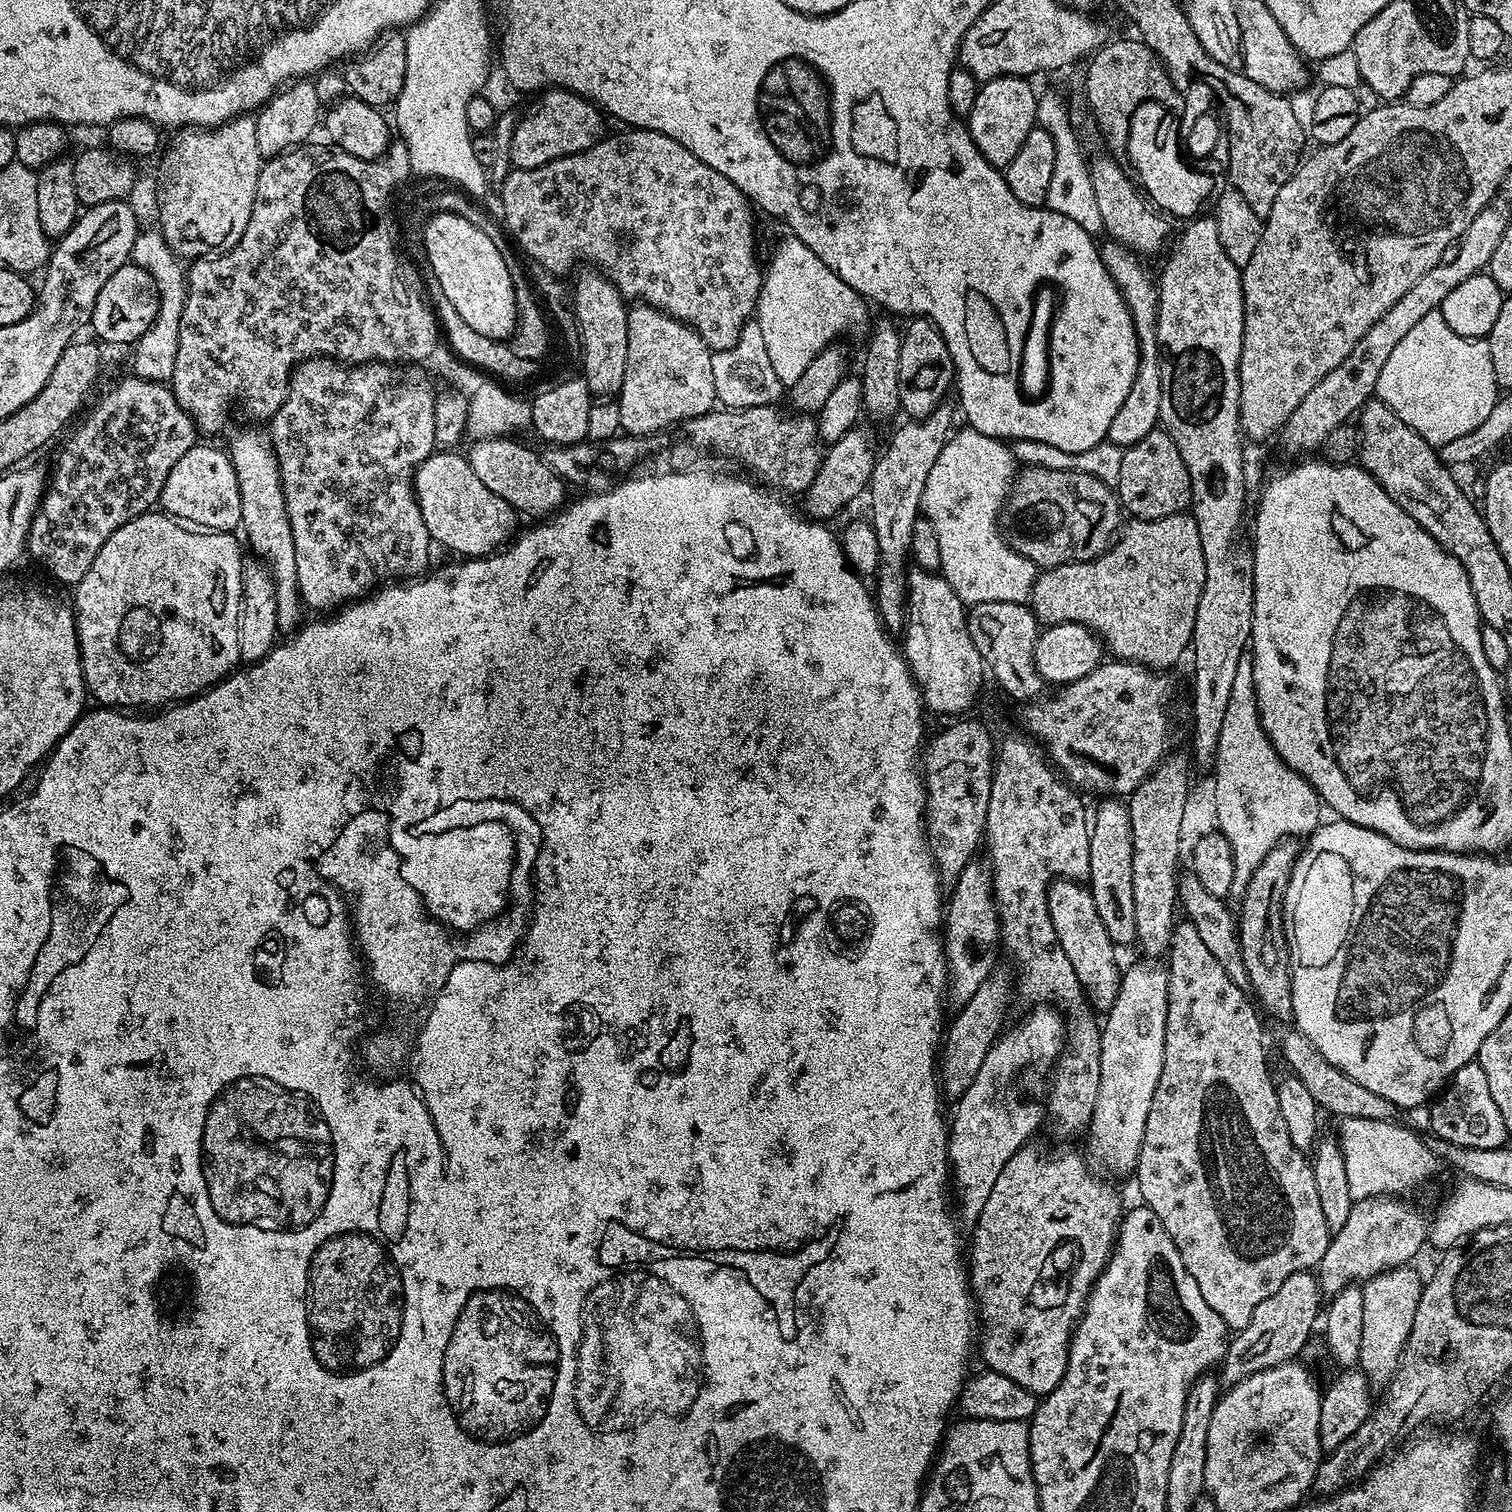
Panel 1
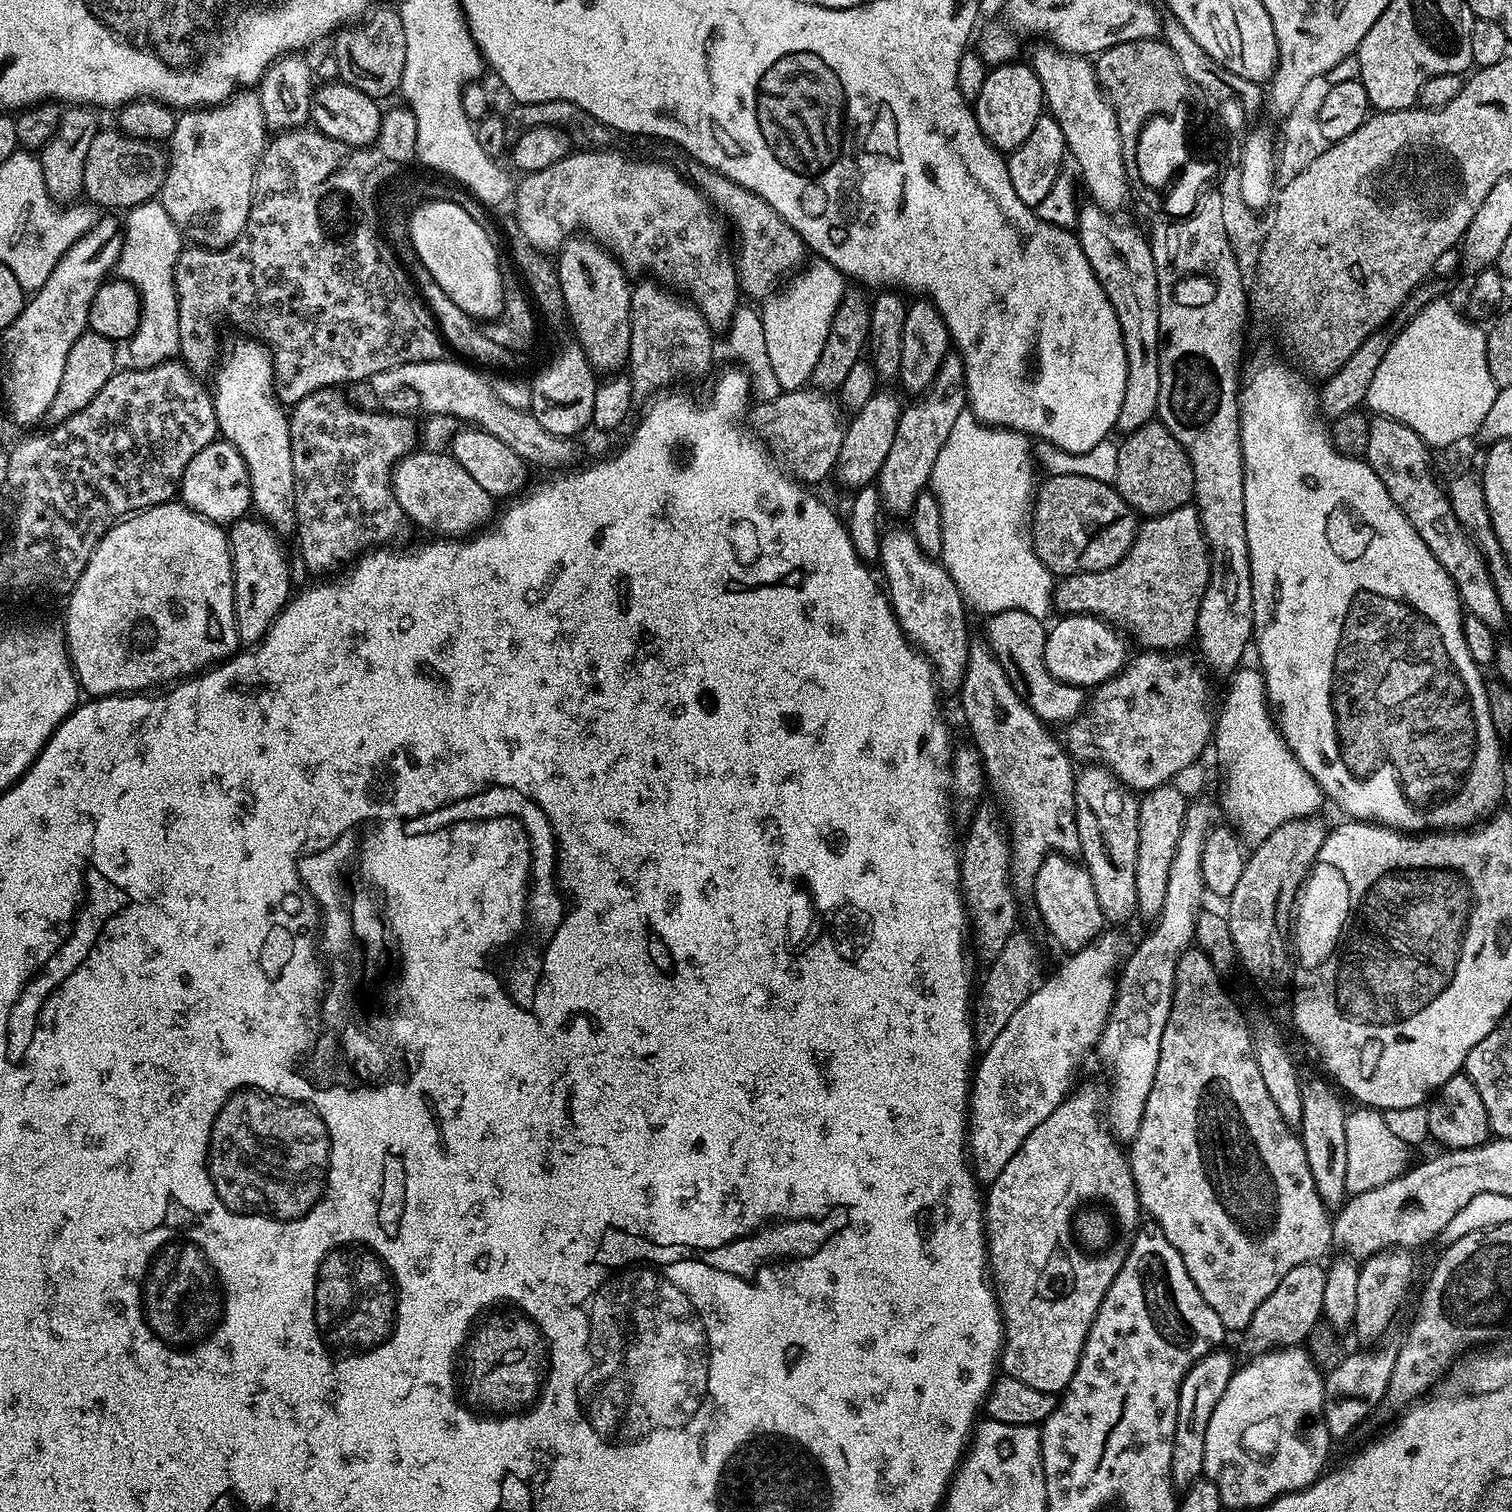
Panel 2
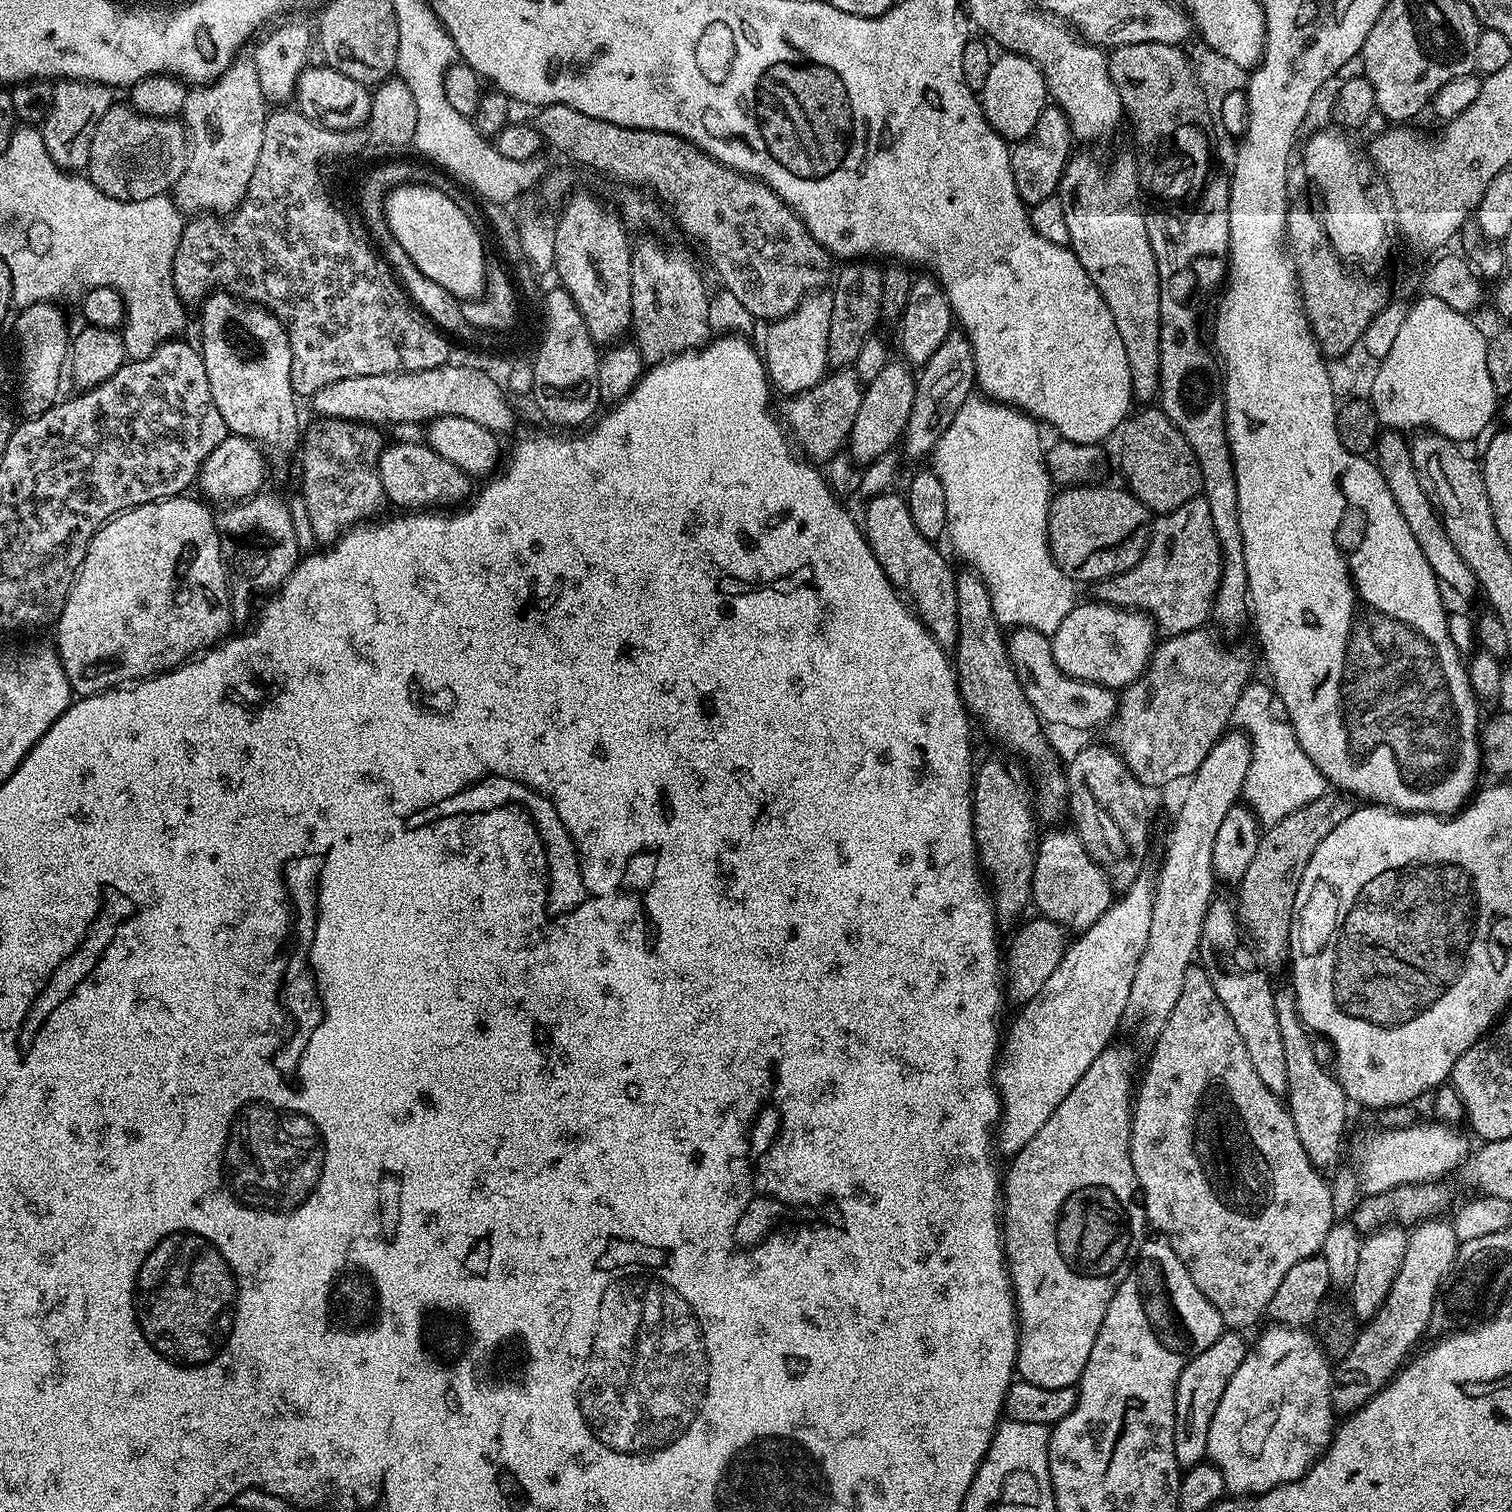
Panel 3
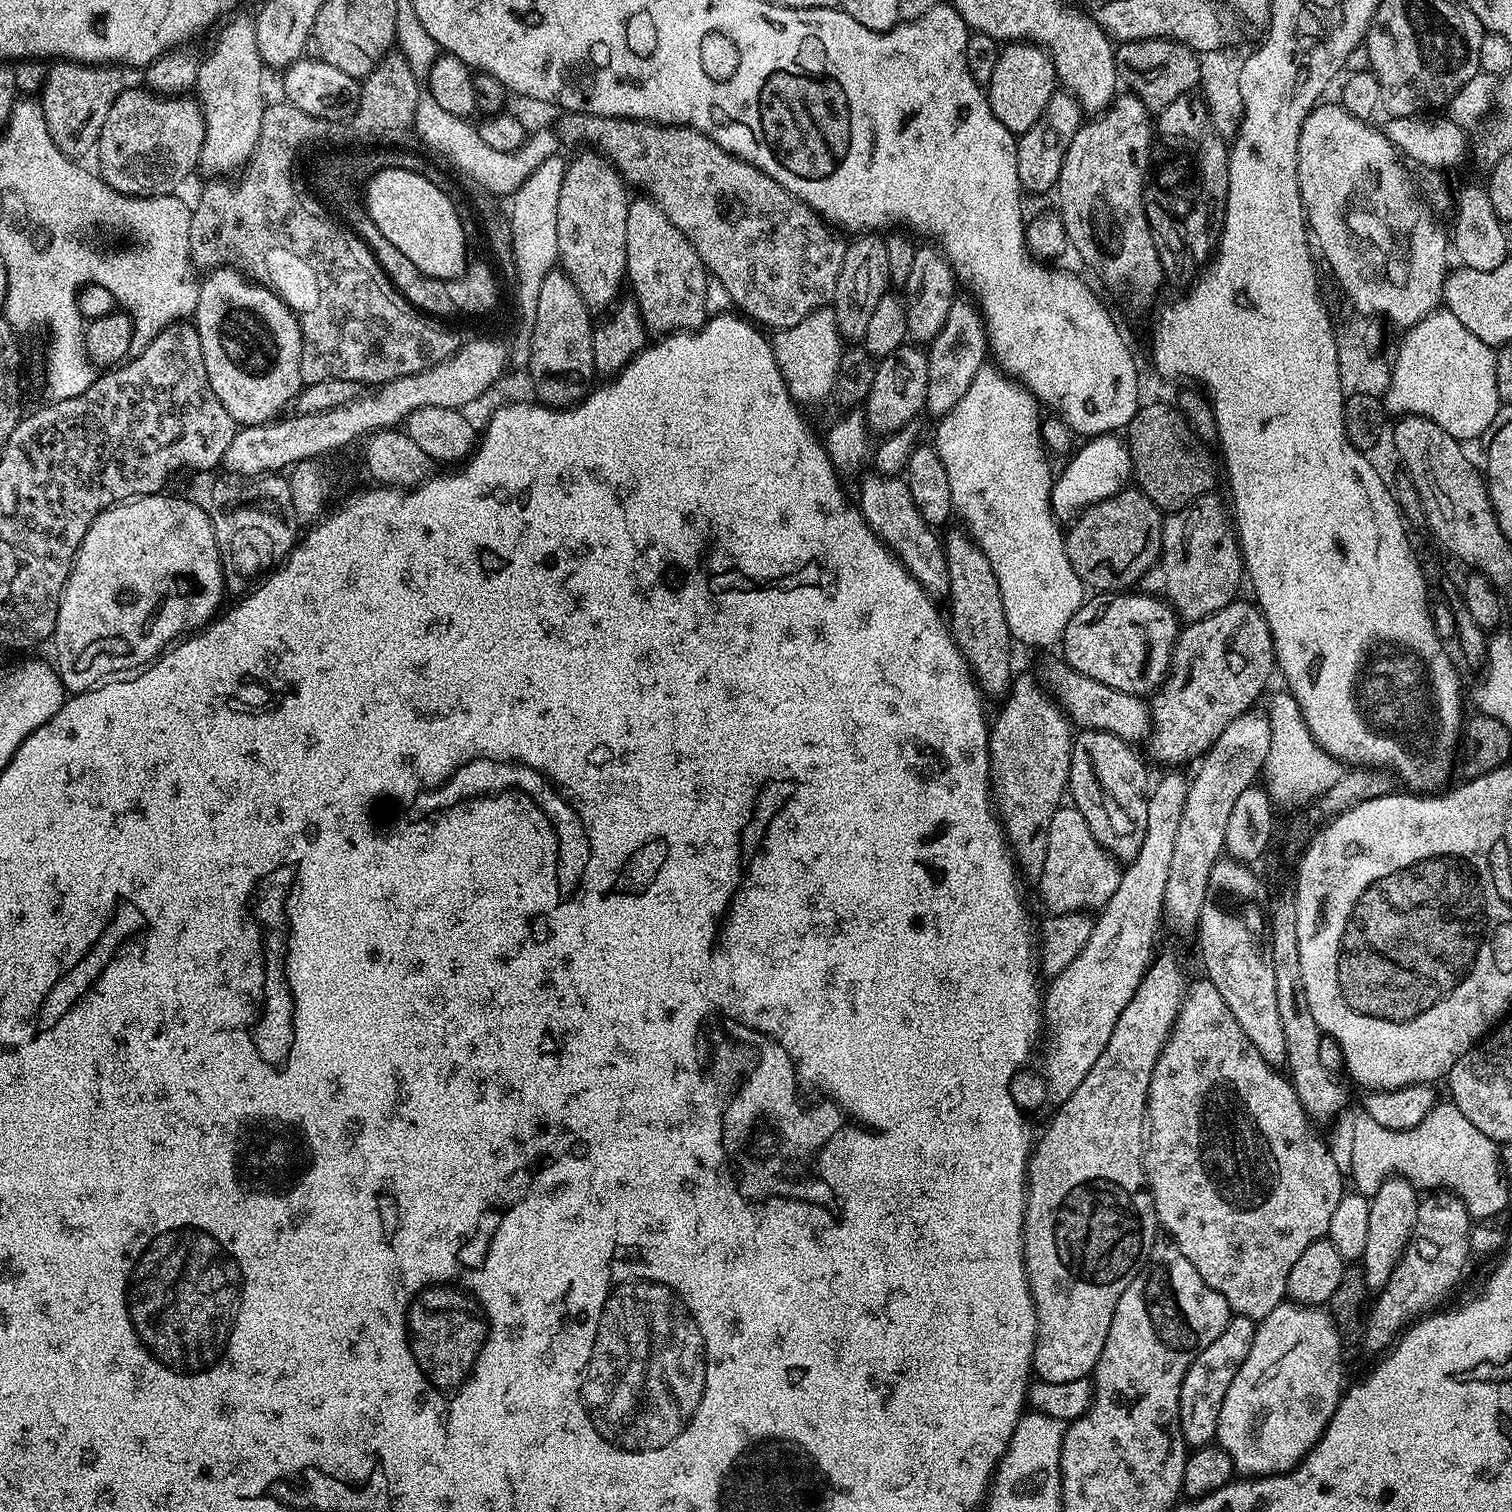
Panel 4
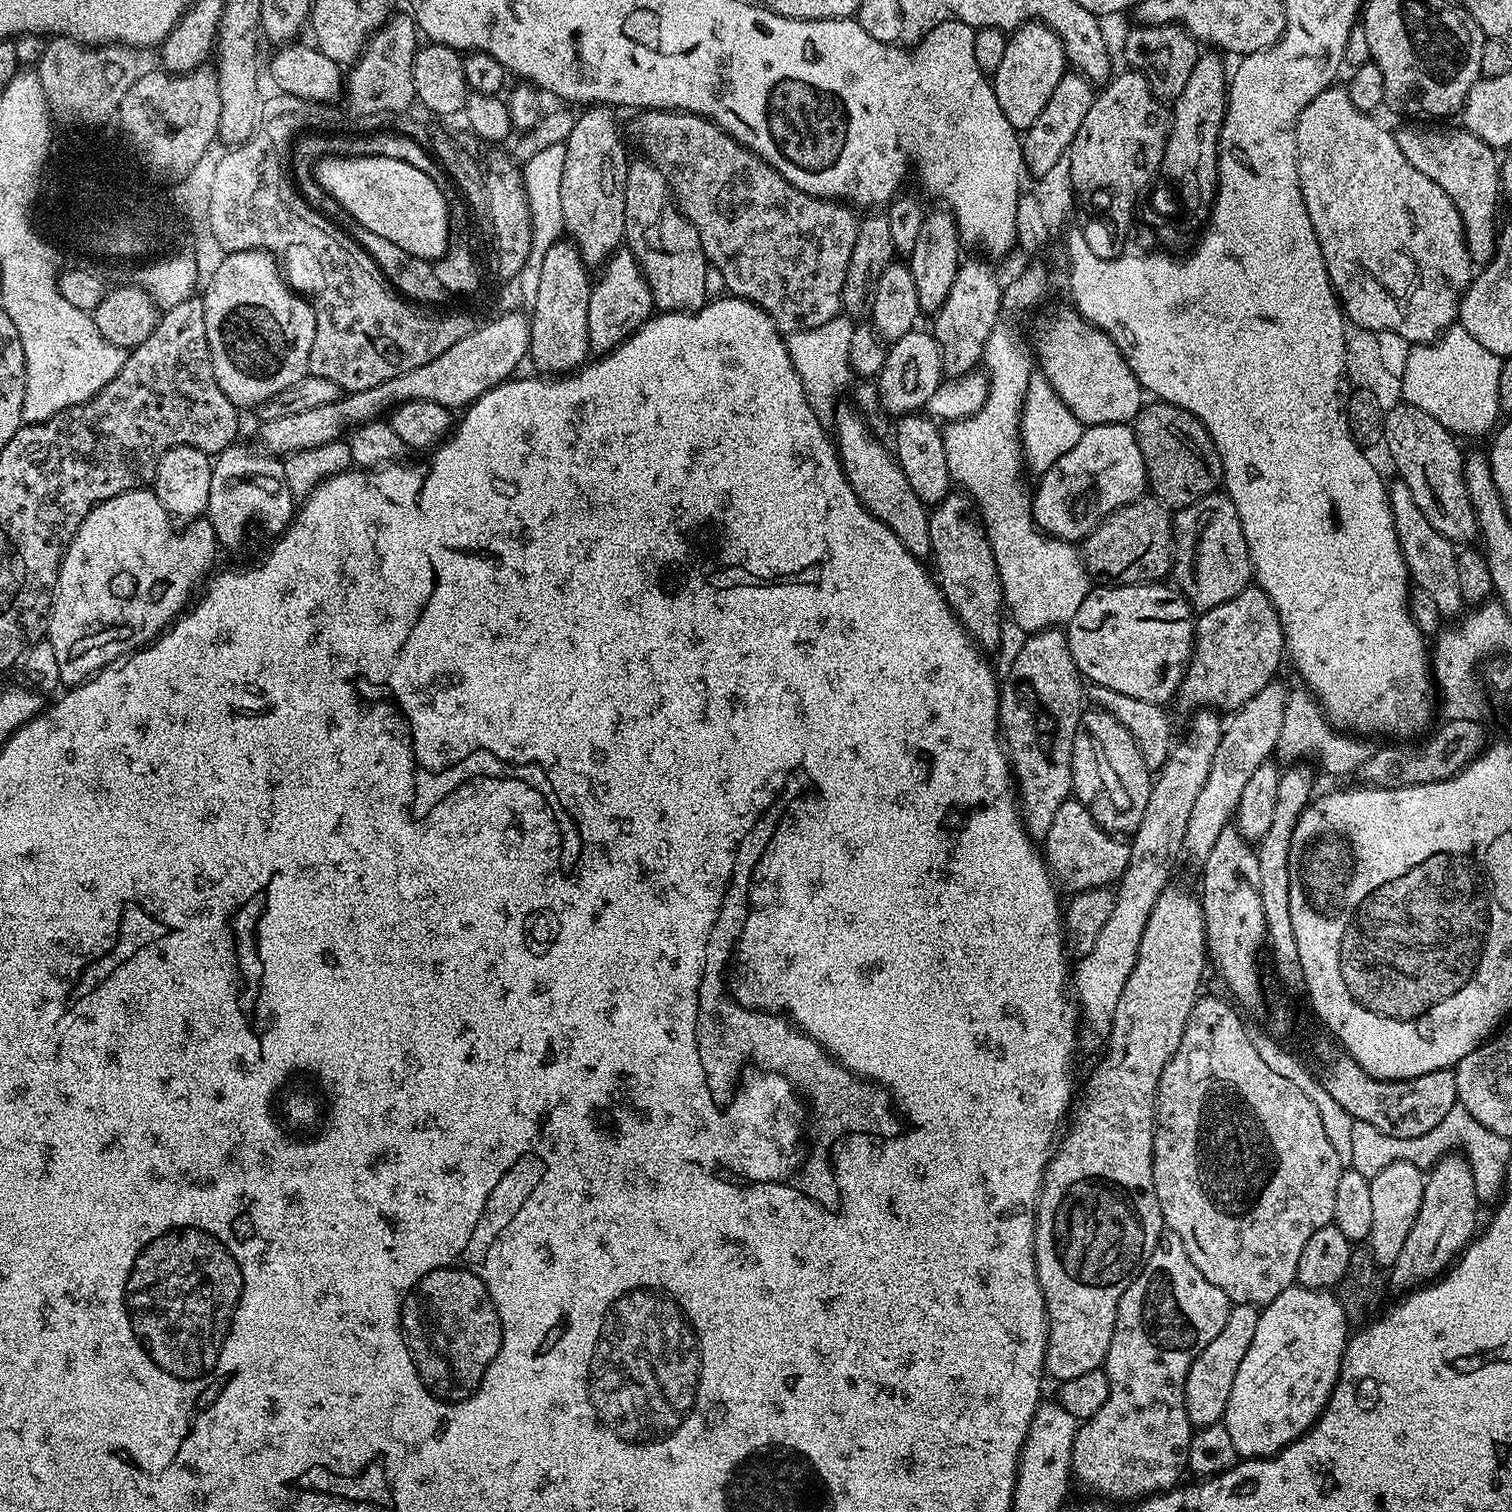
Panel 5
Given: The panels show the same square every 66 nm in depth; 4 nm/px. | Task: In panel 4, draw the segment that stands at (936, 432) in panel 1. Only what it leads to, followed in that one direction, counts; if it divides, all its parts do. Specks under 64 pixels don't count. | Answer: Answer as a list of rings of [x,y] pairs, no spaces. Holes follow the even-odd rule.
[[[957,298],[946,314],[946,326],[927,345],[928,354],[928,397],[924,403],[927,415],[933,418],[945,416],[970,390],[974,374],[986,363],[988,351],[988,333],[984,330],[984,317],[979,307],[971,299]]]

